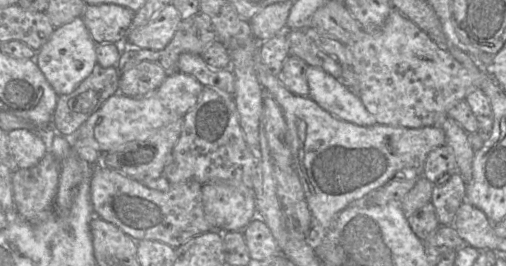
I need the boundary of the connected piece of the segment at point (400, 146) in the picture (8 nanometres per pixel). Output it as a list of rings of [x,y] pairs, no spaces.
[[[259,48],[254,54],[254,66],[259,83],[265,93],[273,96],[283,111],[290,135],[292,166],[301,181],[313,219],[323,231],[333,225],[342,210],[356,201],[364,200],[395,176],[402,174],[402,177],[407,179],[418,179],[423,176],[427,155],[446,143],[445,132],[439,125],[406,128],[376,123],[371,126],[359,126],[334,116],[321,108],[309,96],[299,96],[289,91],[277,76],[268,71],[262,62]]]

